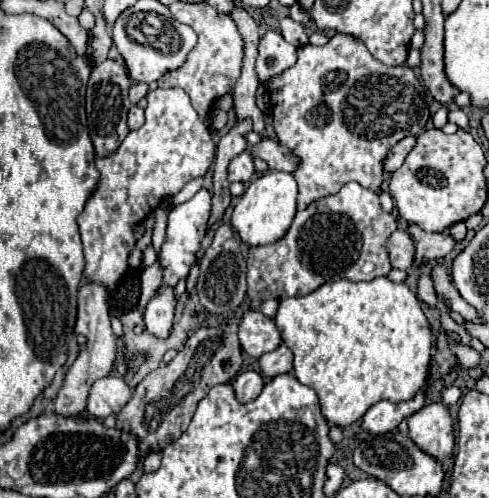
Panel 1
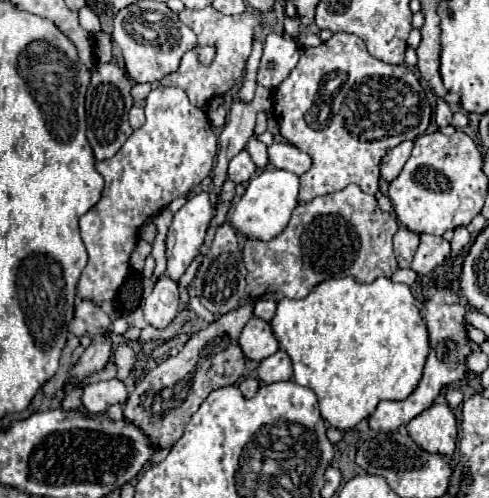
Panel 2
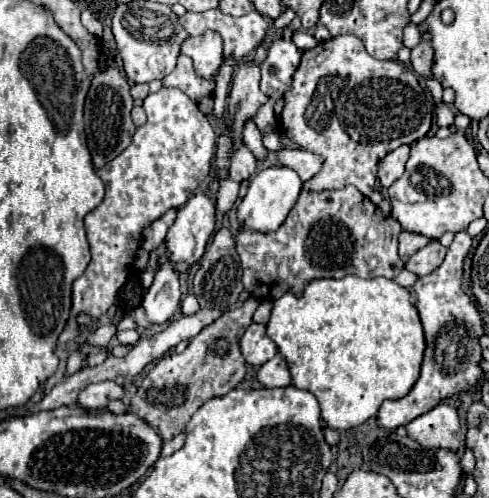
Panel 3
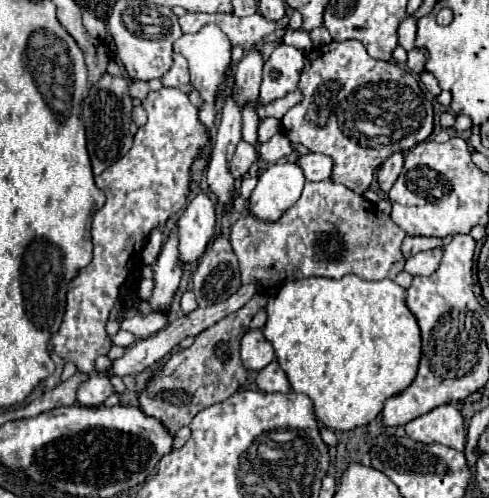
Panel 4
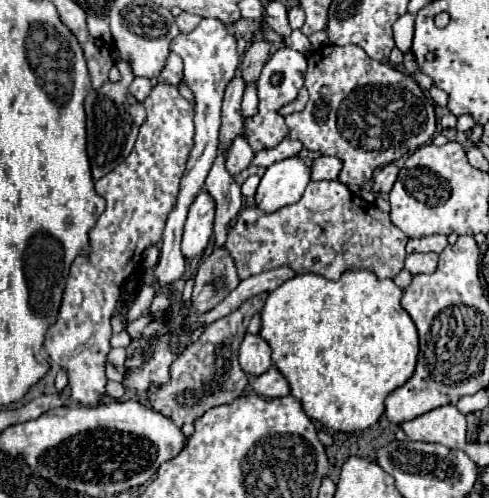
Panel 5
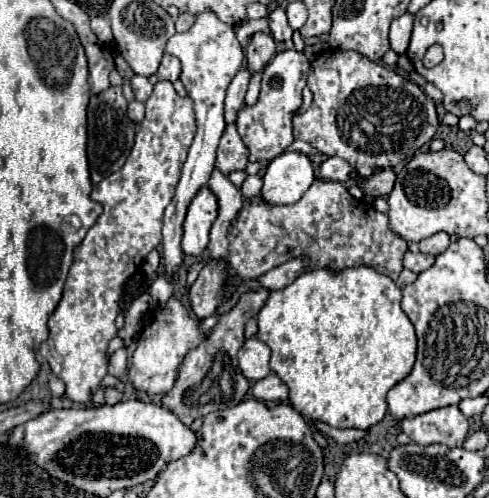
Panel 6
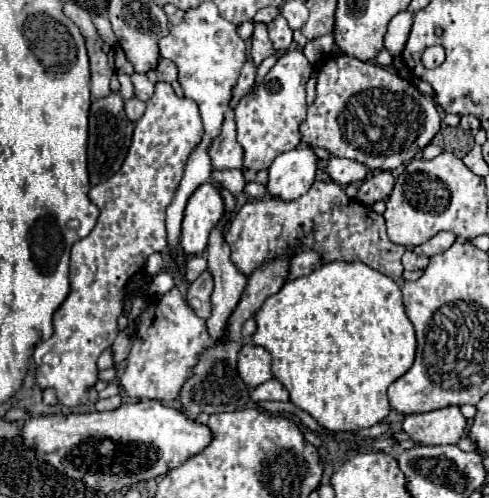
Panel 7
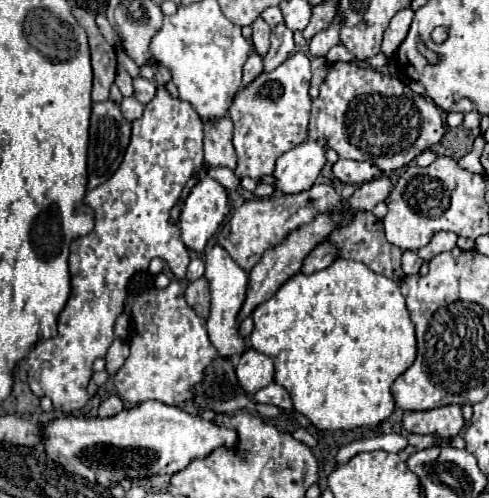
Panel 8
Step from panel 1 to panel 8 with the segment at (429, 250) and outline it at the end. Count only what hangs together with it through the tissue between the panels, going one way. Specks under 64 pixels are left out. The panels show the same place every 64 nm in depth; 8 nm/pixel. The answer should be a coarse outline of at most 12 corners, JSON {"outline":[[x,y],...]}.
{"outline":[[404,252],[404,274],[418,274],[422,258],[416,252]]}

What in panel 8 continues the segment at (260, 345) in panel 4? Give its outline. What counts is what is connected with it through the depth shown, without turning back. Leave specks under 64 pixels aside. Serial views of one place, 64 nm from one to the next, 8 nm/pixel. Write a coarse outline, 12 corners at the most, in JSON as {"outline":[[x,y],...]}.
{"outline":[[246,348],[236,376],[248,394],[274,380],[272,358]]}

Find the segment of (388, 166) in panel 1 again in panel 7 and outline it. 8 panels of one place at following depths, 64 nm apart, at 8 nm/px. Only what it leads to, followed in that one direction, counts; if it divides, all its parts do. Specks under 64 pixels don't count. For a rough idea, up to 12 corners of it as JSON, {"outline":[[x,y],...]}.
{"outline":[[374,172],[358,188],[356,200],[372,206],[388,198],[392,172]]}

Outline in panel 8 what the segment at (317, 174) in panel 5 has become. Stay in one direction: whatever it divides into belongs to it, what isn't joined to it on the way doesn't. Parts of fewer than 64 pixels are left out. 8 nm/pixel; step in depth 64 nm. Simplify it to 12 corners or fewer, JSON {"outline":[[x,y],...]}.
{"outline":[[338,160],[332,174],[360,186],[380,176],[372,162]]}

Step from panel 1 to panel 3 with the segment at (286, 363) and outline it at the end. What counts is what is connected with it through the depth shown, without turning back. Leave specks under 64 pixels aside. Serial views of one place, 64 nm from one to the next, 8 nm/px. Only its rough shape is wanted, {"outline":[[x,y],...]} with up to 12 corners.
{"outline":[[284,356],[264,362],[256,378],[266,388],[288,386],[290,370]]}

